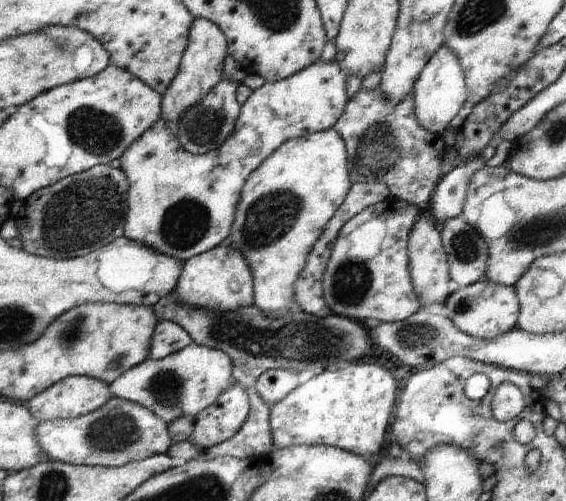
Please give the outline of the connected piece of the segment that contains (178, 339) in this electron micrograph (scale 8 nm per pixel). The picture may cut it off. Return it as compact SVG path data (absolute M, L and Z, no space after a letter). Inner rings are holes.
M162 321L154 328L148 359L161 359L193 343L188 332L172 321Z

